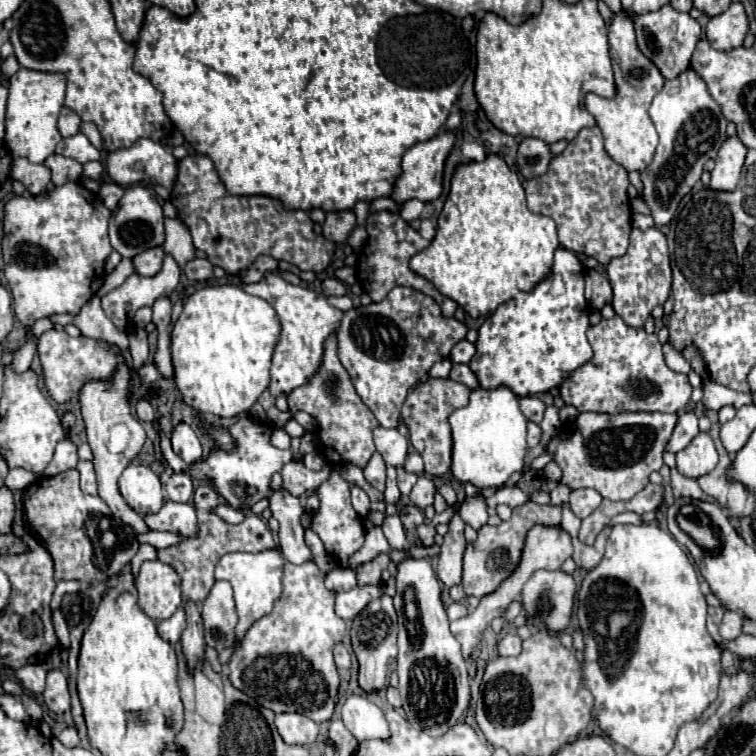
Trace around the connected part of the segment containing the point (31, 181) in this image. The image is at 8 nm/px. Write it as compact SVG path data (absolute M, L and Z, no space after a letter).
M15 158L11 178L19 180L33 196L45 192L51 184L51 170L45 164L33 164L27 158Z

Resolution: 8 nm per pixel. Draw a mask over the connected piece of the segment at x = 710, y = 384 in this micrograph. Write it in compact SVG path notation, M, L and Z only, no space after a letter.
M713 380L703 382L703 404L709 410L719 410L727 404L741 408L751 402L753 402L753 392L735 392L735 390L729 390L729 388L713 382Z

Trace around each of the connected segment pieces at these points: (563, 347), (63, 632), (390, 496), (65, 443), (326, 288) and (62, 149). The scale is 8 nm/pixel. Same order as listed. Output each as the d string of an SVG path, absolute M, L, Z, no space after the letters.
M559 248L555 252L555 264L551 276L537 284L531 292L519 292L515 298L501 304L479 328L479 338L475 342L475 356L469 368L475 372L481 388L497 388L499 384L509 386L517 396L535 396L559 388L577 368L593 358L591 344L587 340L589 328L589 308L583 296L585 290L585 268L575 252Z
M59 608L53 612L53 626L55 626L55 632L57 632L59 644L63 648L67 648L69 646L69 630L67 630L67 622L65 622L65 618L63 618Z
M387 466L387 488L385 488L385 502L397 502L401 496L397 488L397 470L393 466Z
M63 438L57 448L55 448L55 456L51 460L51 464L45 468L43 476L55 476L59 472L65 472L65 470L71 470L77 466L77 446L69 440L69 438Z
M325 278L323 280L323 294L325 296L345 296L347 290L345 290L345 286L343 286L341 280L337 280L337 278Z
M79 132L75 136L69 136L69 138L63 138L59 144L57 144L57 154L61 156L67 156L67 158L73 158L81 164L89 162L89 160L99 160L99 150L95 146L91 146L91 142Z

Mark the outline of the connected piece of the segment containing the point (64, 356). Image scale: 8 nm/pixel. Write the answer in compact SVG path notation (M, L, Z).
M47 330L39 336L39 358L43 368L43 378L49 394L55 402L69 402L73 396L79 394L81 386L91 378L109 378L121 356L121 350L109 342L93 340L93 338L71 338L65 330Z

